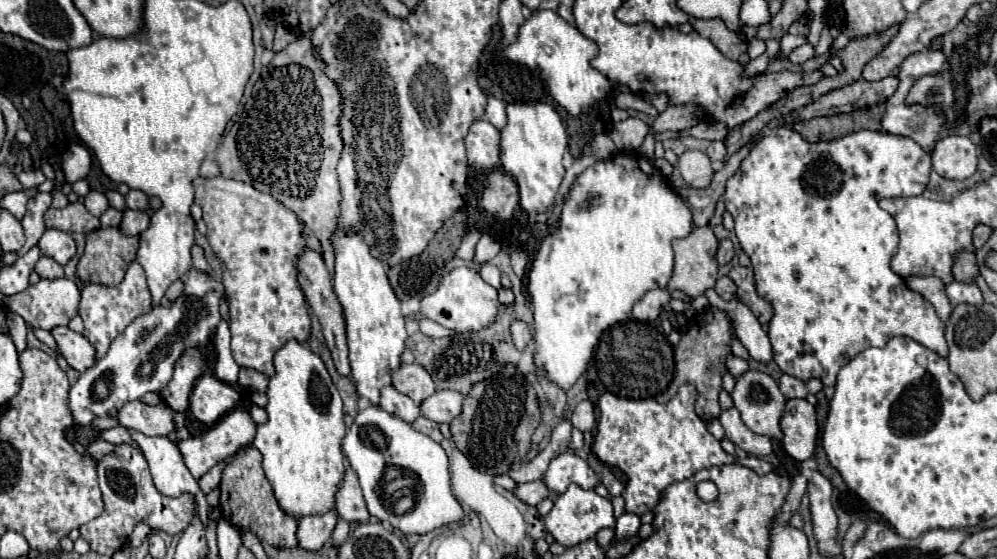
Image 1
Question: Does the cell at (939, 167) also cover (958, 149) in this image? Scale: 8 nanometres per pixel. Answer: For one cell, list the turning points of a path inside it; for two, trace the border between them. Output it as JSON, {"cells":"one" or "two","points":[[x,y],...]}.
{"cells":"one","points":[[951,158]]}

